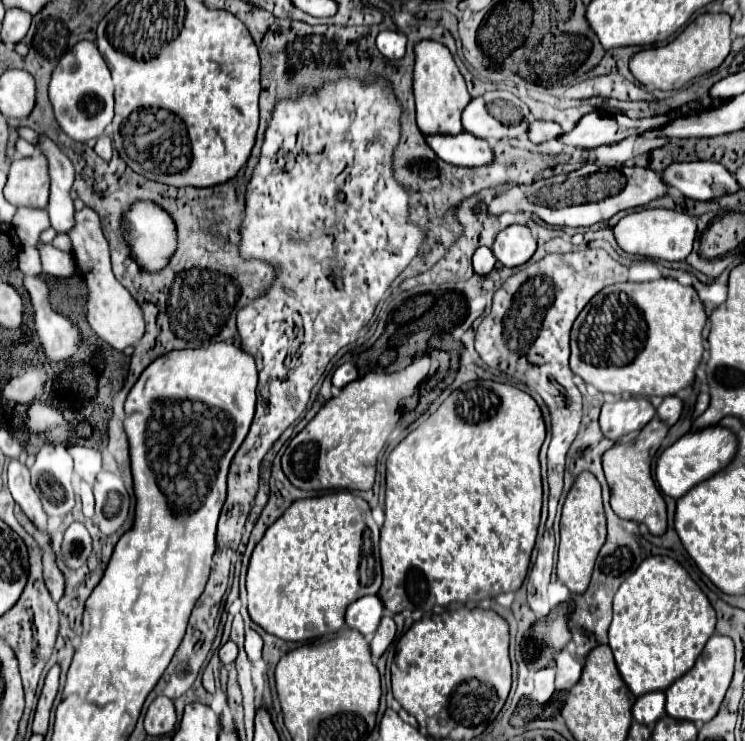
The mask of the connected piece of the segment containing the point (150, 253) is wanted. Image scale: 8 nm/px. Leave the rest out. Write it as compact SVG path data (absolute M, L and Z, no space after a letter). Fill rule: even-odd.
M137 200L125 212L123 224L125 224L125 232L127 232L125 242L129 246L133 260L137 260L137 264L145 272L161 272L171 262L171 258L177 250L179 236L177 236L175 218L165 208L161 208L159 204L155 204L151 200Z

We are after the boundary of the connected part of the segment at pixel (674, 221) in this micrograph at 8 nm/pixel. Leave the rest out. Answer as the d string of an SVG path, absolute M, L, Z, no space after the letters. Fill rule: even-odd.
M643 208L639 212L631 212L623 216L613 226L613 234L619 248L629 256L679 262L689 256L695 234L697 234L697 226L691 220L691 216L687 216L685 212L675 212L675 210L665 210L665 208Z

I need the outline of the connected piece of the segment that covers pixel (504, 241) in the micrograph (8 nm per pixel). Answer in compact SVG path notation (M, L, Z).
M511 224L503 228L493 244L495 258L505 266L525 264L537 250L537 242L525 224Z

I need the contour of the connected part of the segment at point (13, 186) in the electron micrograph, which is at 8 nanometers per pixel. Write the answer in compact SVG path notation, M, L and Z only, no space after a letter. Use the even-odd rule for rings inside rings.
M39 154L33 158L13 160L3 194L13 206L45 208L49 198L49 176L45 156Z

